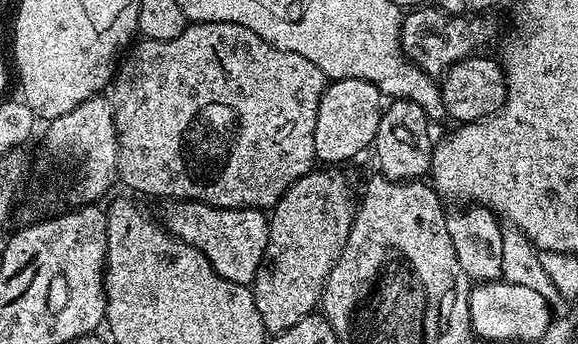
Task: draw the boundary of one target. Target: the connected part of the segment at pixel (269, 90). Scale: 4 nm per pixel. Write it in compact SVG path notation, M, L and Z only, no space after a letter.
M211 20L190 22L187 23L184 34L180 34L180 38L139 39L125 53L108 92L108 99L114 108L114 121L116 122L117 179L123 180L134 192L143 192L146 196L167 196L167 201L170 202L198 200L201 204L211 204L217 208L273 209L274 205L278 203L278 199L299 178L308 174L315 167L316 110L320 110L320 98L324 94L327 83L328 77L320 70L320 66L308 62L308 58L300 58L300 54L280 50L269 44L264 38L260 38L260 34L252 34L252 30L248 30L248 26L240 26L232 22L212 22Z

